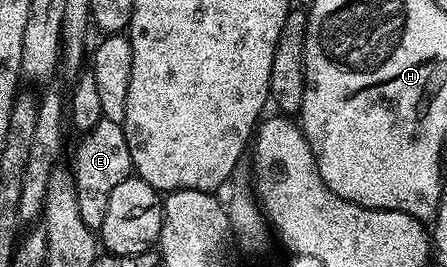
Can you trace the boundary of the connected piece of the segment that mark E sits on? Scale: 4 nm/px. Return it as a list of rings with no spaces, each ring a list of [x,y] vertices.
[[[101,119],[92,131],[83,136],[72,155],[70,172],[76,183],[78,207],[81,209],[82,221],[92,232],[99,232],[102,220],[106,217],[106,204],[110,202],[110,193],[114,193],[118,181],[133,174],[130,145],[126,145],[124,128],[121,124]]]

